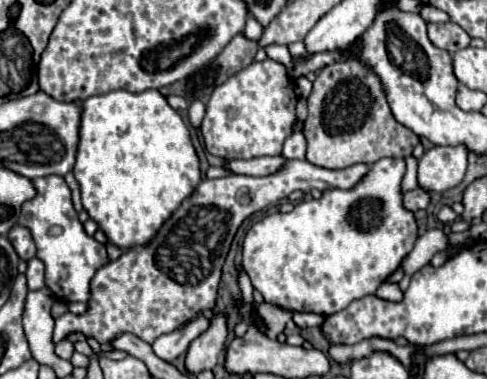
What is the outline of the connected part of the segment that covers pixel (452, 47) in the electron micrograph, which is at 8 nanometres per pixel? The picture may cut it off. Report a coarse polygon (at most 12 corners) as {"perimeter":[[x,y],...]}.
{"perimeter":[[453,22],[429,24],[429,40],[449,54],[469,46]]}

